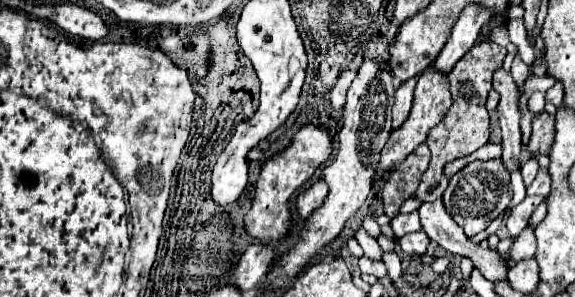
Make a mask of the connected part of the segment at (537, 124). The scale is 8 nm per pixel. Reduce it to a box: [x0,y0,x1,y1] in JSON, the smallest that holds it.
[528,112,554,154]

